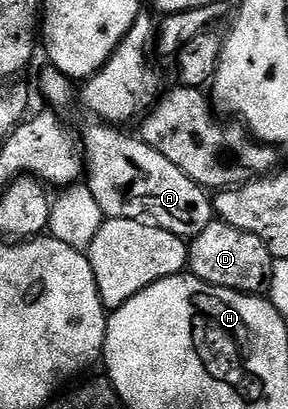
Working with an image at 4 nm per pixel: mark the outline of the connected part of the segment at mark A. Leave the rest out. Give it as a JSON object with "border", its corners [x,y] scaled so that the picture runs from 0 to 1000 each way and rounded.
{"border":[[[323,303],[337,306],[295,315],[295,345],[288,335],[288,403],[302,416],[302,457],[368,533],[510,540],[646,584],[684,579],[705,555],[743,540],[729,474],[635,428],[580,379],[552,379],[486,333],[417,325],[403,303]]]}

